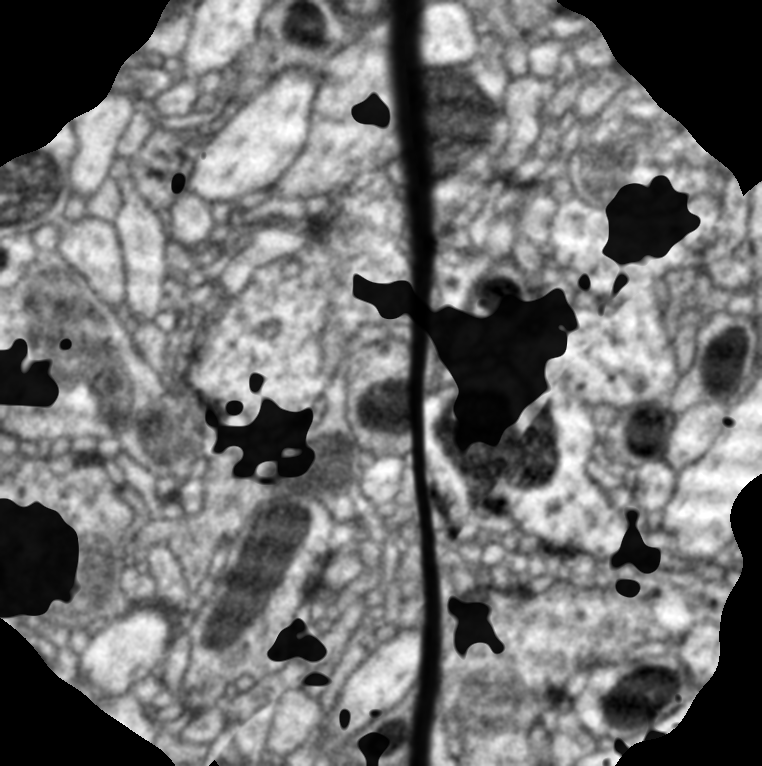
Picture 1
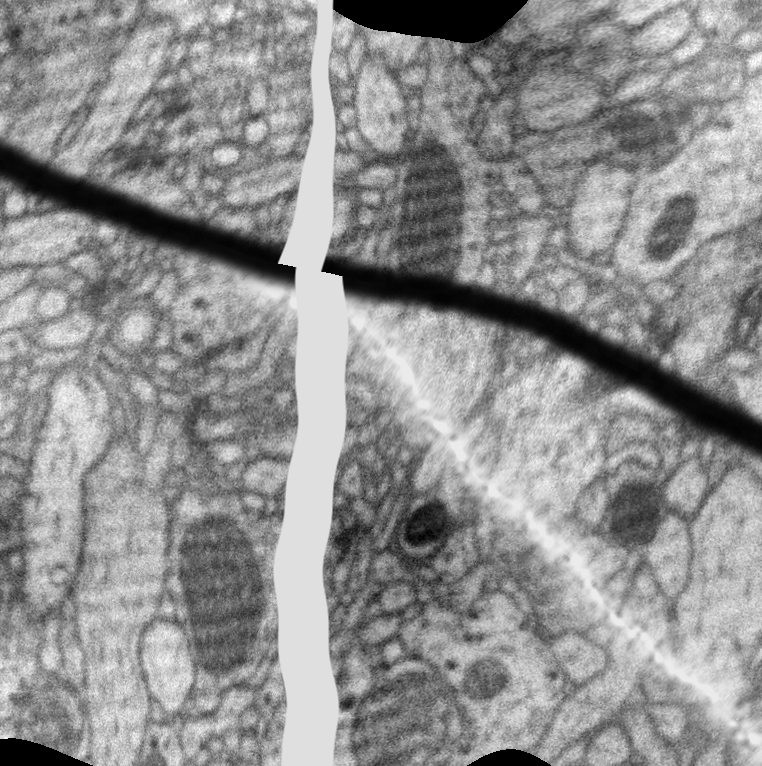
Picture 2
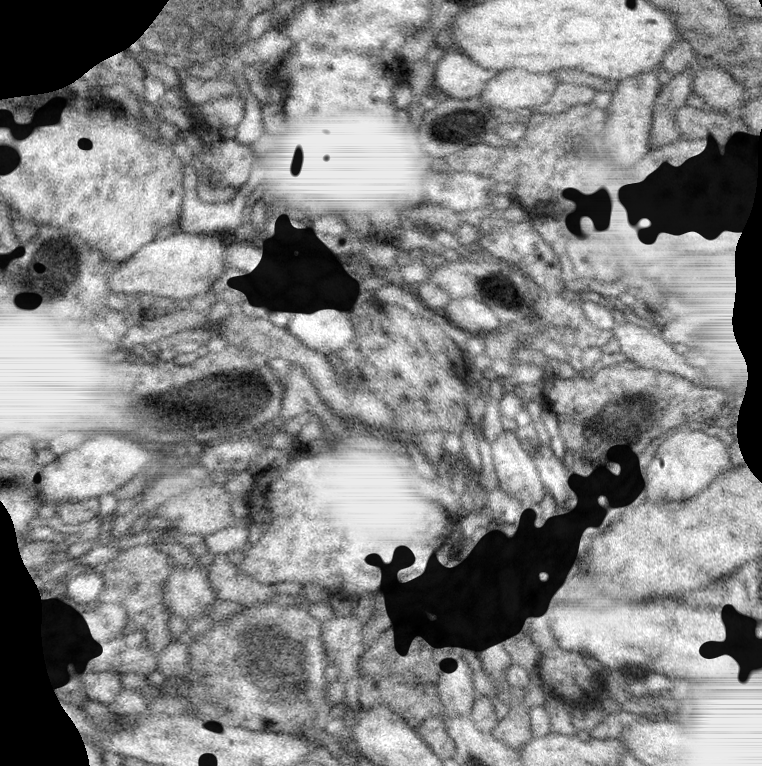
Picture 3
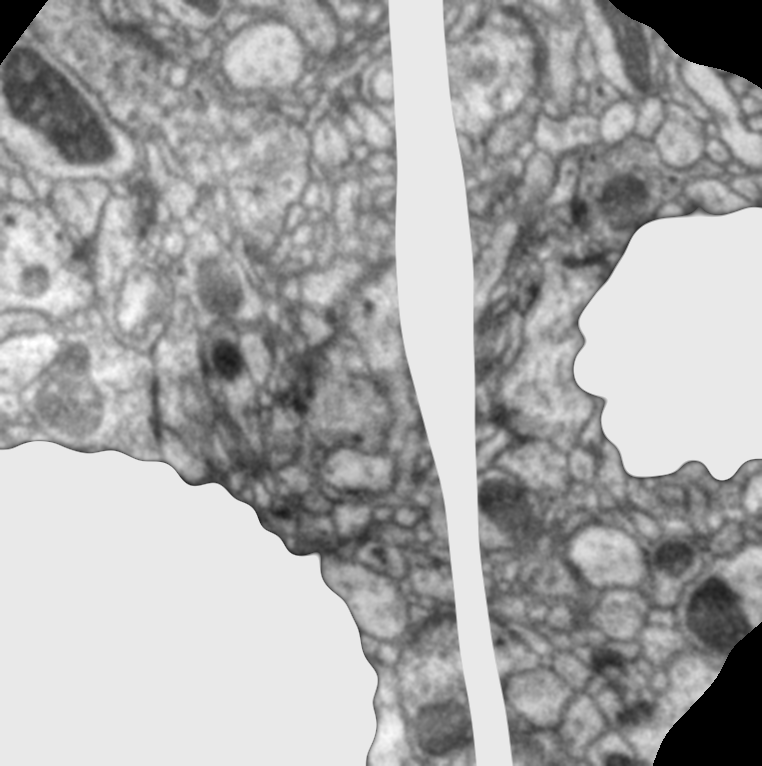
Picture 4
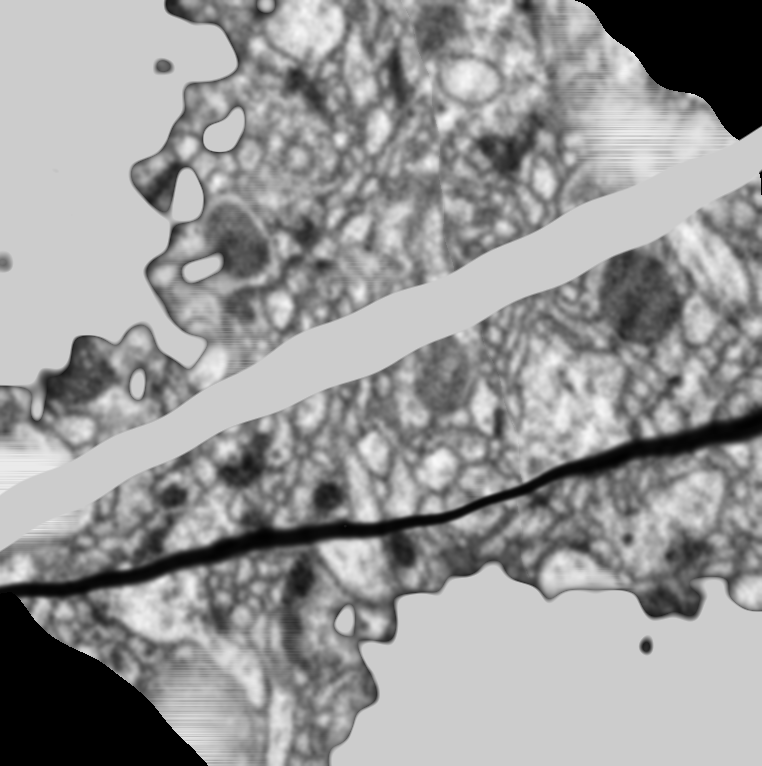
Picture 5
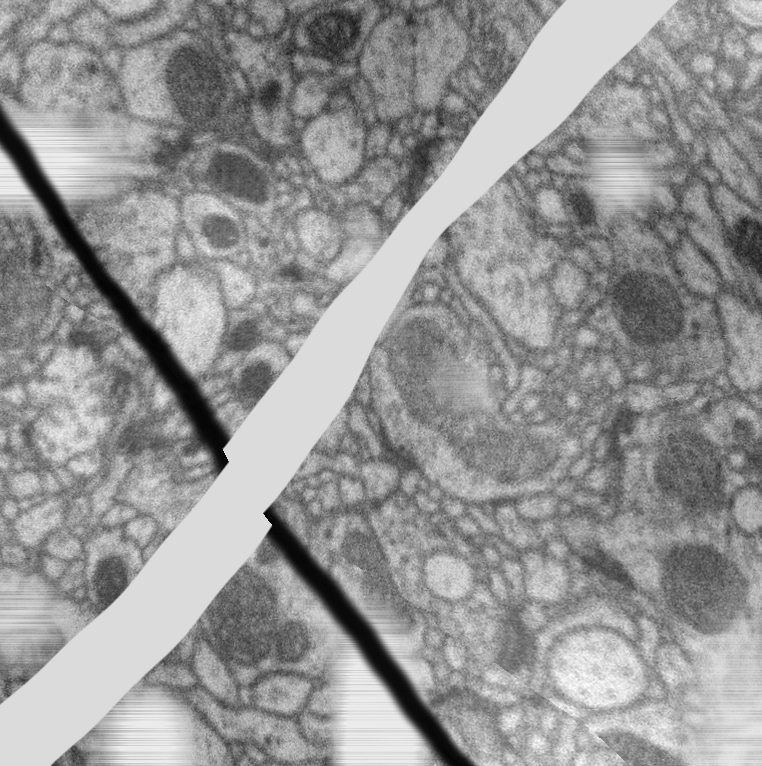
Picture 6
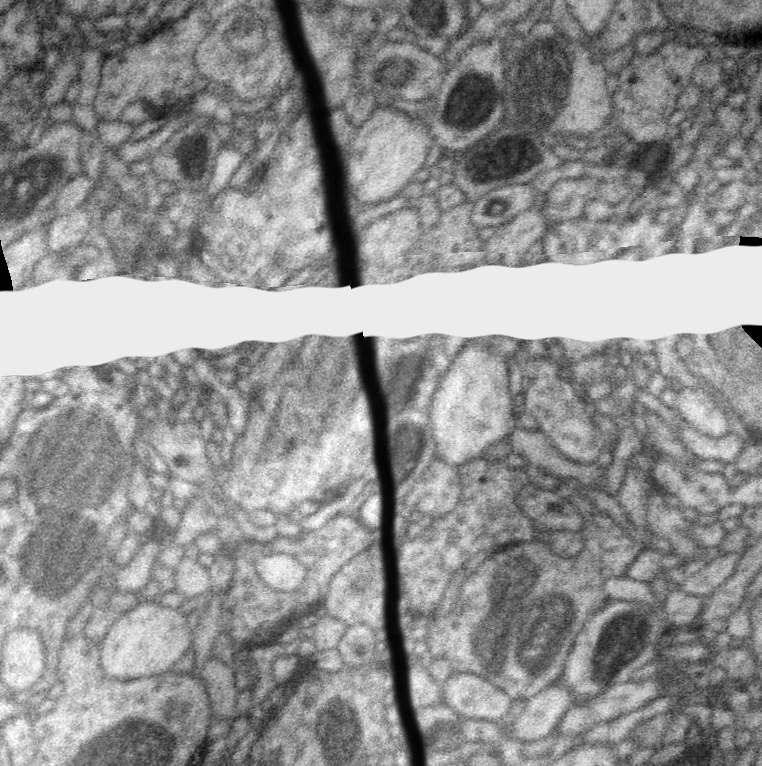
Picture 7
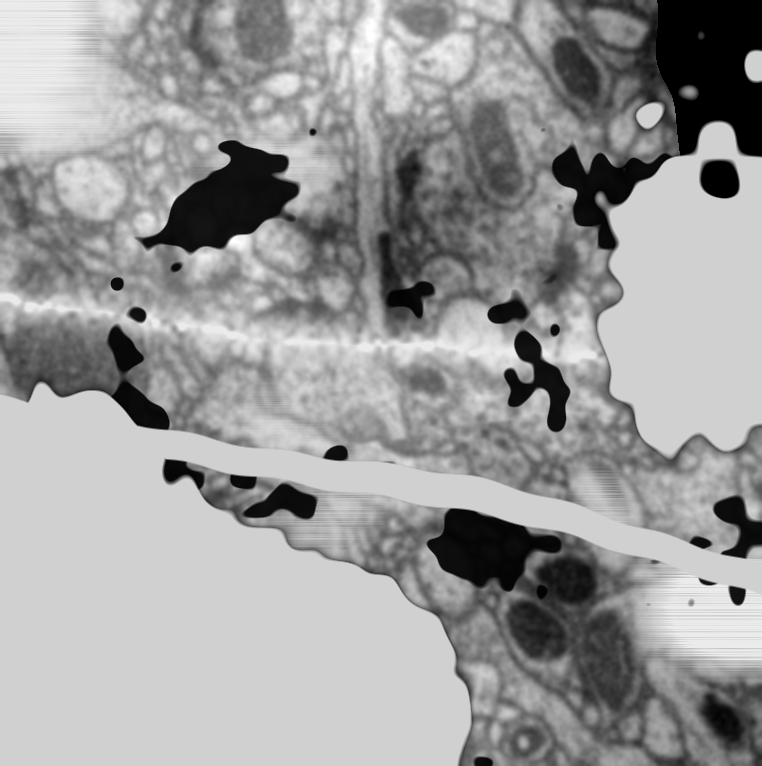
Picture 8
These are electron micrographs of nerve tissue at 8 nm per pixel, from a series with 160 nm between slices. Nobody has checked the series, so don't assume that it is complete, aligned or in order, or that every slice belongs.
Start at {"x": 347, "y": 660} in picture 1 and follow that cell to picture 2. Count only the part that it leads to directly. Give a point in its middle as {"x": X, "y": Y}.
{"x": 637, "y": 89}

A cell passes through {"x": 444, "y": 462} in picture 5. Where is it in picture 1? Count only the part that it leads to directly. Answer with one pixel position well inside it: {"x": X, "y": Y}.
{"x": 380, "y": 481}

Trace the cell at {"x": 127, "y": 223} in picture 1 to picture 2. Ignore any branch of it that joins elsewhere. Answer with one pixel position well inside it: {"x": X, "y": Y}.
{"x": 16, "y": 311}

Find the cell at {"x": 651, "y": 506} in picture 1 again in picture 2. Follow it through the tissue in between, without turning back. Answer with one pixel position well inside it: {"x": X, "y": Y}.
{"x": 687, "y": 487}

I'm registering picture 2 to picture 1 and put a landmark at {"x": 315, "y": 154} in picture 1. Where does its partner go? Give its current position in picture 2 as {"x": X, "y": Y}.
{"x": 118, "y": 449}

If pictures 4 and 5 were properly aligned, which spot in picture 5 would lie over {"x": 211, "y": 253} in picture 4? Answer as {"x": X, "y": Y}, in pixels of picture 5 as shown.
{"x": 225, "y": 212}

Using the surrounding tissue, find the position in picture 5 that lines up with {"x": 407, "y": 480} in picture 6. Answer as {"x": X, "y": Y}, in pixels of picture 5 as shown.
{"x": 333, "y": 255}

